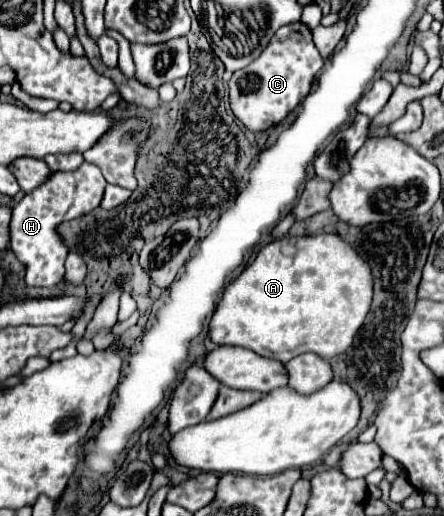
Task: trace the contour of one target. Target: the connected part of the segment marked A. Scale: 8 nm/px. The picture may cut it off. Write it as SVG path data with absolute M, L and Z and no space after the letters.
M297 235L283 237L265 245L255 261L227 285L221 303L217 305L209 337L217 345L241 345L255 351L261 357L291 361L301 353L317 353L323 359L331 359L345 353L353 343L353 337L365 323L369 315L369 305L373 301L373 273L369 263L359 257L359 253L339 235Z

